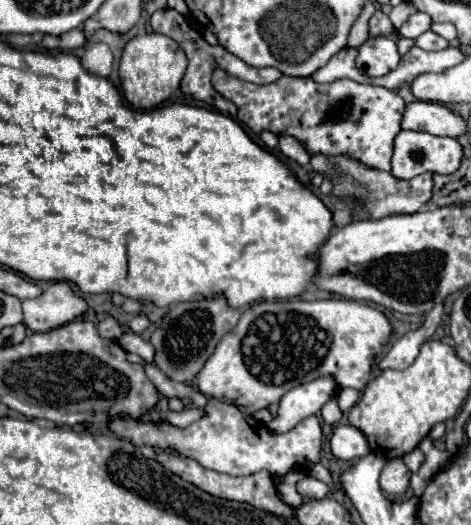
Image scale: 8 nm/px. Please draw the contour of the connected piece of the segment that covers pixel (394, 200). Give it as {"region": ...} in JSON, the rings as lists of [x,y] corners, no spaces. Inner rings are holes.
{"region":[[[310,153],[310,165],[314,171],[324,173],[326,177],[334,179],[334,191],[332,195],[344,195],[344,197],[358,197],[362,199],[362,207],[354,211],[354,219],[380,219],[392,213],[416,213],[432,195],[432,175],[422,173],[410,181],[396,179],[392,173],[372,169],[358,159],[352,159],[350,155],[312,155]]]}

